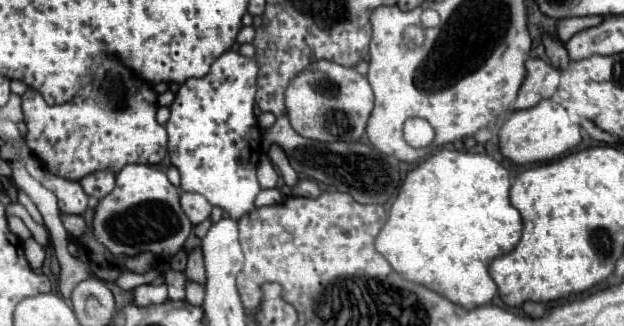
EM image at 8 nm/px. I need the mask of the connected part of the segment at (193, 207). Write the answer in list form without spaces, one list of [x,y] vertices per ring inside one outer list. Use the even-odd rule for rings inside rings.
[[[182,192],[182,210],[184,214],[190,218],[190,222],[196,226],[200,222],[204,222],[210,212],[212,212],[212,204],[202,196],[202,194],[192,194],[192,192]]]

